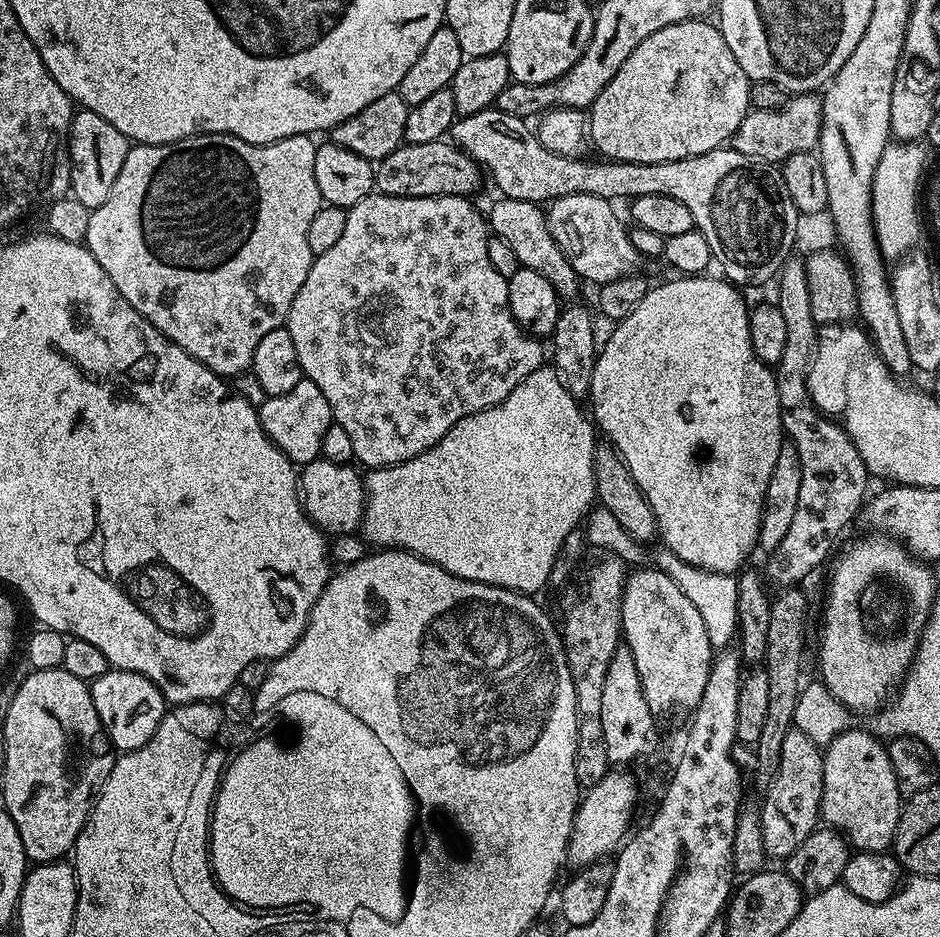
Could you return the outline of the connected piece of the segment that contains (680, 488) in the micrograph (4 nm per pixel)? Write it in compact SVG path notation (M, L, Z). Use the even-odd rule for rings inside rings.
M684 274L676 279L680 280L668 280L657 288L656 285L649 287L646 298L642 298L642 302L634 306L634 310L625 320L619 321L613 327L616 329L609 334L605 344L603 341L596 354L594 378L588 391L588 400L590 405L592 404L590 416L595 427L603 435L604 432L608 435L605 436L607 443L611 444L626 462L634 482L642 490L646 502L650 502L650 510L654 510L656 519L656 531L663 547L678 554L682 562L695 568L736 574L747 565L744 563L747 562L748 555L757 551L766 488L774 472L780 445L786 440L784 429L780 427L778 386L773 369L762 363L754 354L754 346L750 346L750 308L747 303L744 305L744 300L740 297L741 289L727 279L715 280L712 274Z

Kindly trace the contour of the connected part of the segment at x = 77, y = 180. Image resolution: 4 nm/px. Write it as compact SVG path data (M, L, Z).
M83 110L73 115L67 138L71 199L82 202L82 206L89 210L102 206L122 171L122 162L126 162L129 140L124 137L122 130L114 130L106 118L98 118L98 114Z

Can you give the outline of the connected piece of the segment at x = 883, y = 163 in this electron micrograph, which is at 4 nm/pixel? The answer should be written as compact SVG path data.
M890 142L879 159L872 183L872 218L876 240L885 259L898 260L915 249L920 236L920 178L924 166L924 152L916 142Z

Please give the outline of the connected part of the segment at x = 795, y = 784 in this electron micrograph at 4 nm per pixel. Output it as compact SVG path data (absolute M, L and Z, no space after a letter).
M791 730L783 739L781 750L781 761L778 764L777 773L774 774L773 781L770 782L768 789L762 792L764 805L758 808L762 842L764 843L765 853L769 857L780 856L787 858L806 842L806 838L818 826L820 820L820 803L822 802L822 766L824 765L824 753L821 745L806 738L806 734Z

